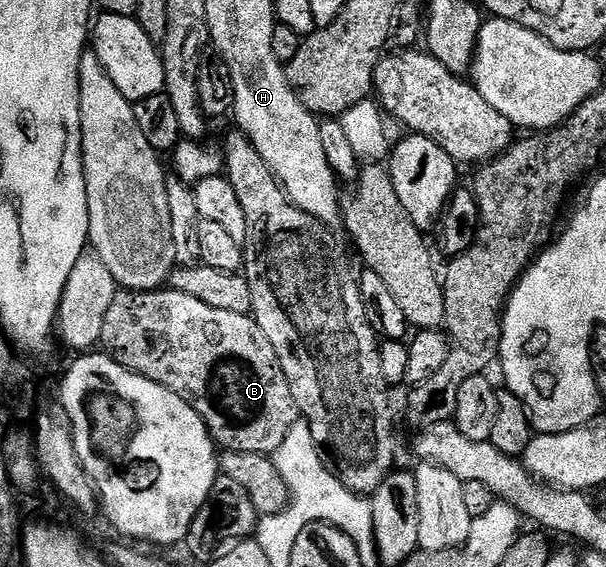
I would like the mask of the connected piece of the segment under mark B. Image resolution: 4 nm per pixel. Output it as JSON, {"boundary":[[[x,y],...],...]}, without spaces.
{"boundary":[[[121,289],[118,290],[115,301],[111,301],[111,306],[107,309],[100,346],[103,348],[104,354],[111,356],[116,363],[123,365],[131,373],[147,377],[151,381],[171,389],[171,393],[179,393],[179,397],[183,397],[183,401],[187,401],[187,405],[191,405],[191,409],[195,409],[195,413],[199,413],[199,417],[203,417],[213,442],[217,444],[218,448],[225,451],[242,451],[243,453],[272,456],[279,449],[279,445],[283,445],[283,437],[287,437],[291,425],[295,425],[299,421],[295,397],[291,397],[291,385],[279,365],[279,357],[275,353],[271,341],[267,341],[267,333],[263,333],[263,329],[259,329],[252,314],[227,313],[227,309],[211,309],[211,305],[203,305],[203,301],[197,300],[196,297],[187,297],[187,293],[179,293],[172,289],[155,291]]]}

